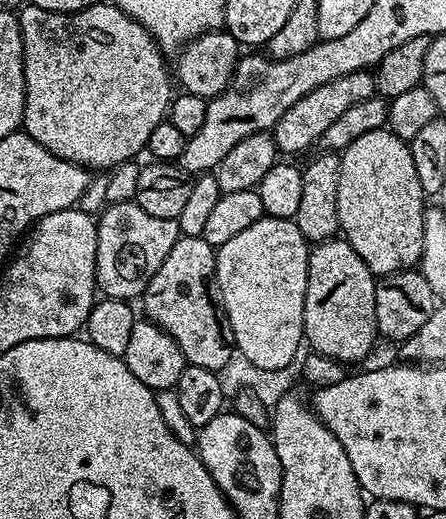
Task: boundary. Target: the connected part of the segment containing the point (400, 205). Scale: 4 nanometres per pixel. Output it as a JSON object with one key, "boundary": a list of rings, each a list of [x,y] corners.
{"boundary":[[[390,129],[369,131],[342,150],[341,183],[337,183],[339,228],[376,278],[418,266],[428,208],[423,200],[425,194],[413,167],[410,144]]]}

